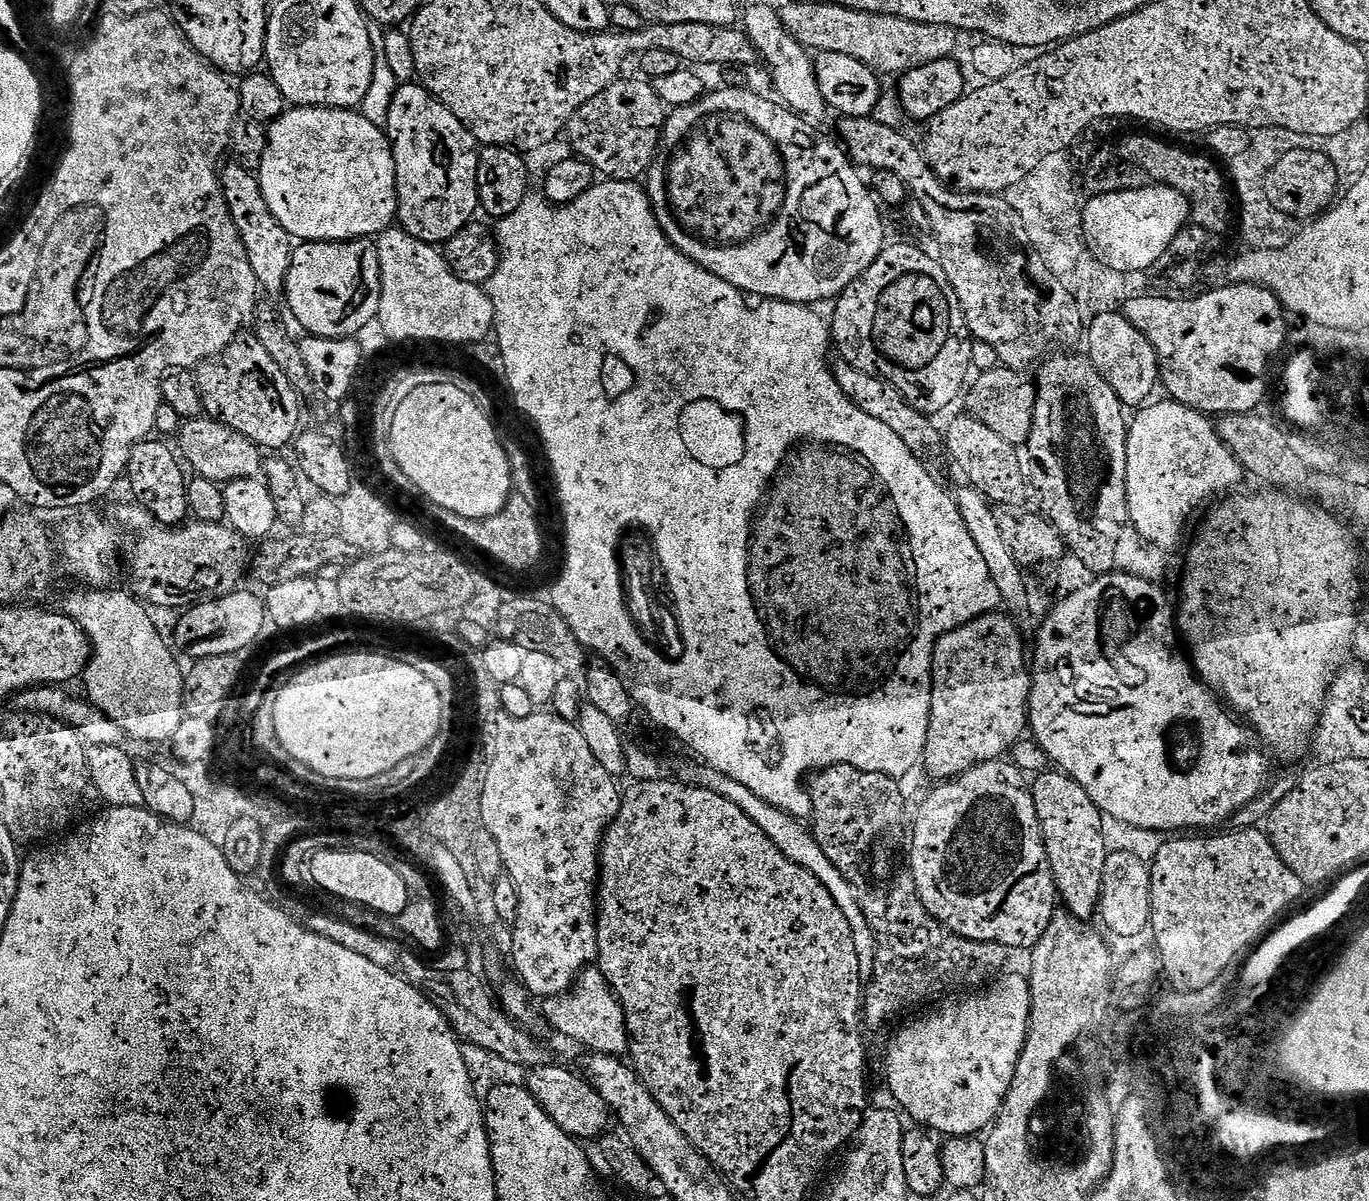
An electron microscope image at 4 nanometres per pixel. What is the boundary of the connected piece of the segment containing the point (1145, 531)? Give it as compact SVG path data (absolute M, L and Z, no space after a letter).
M1163 398L1157 404L1149 403L1126 428L1126 463L1130 520L1146 540L1166 549L1179 549L1192 516L1209 500L1235 488L1246 476L1243 465L1224 444L1217 432L1217 425L1205 413L1171 398Z

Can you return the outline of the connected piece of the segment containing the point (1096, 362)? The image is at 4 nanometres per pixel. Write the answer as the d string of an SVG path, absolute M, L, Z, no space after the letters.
M1105 314L1087 330L1086 352L1093 366L1117 392L1124 406L1143 405L1160 380L1160 362L1152 343L1123 314Z

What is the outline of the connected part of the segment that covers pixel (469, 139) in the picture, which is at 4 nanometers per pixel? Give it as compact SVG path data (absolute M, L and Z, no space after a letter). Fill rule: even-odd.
M401 83L396 90L393 98L388 118L383 127L385 136L390 142L391 154L395 160L396 172L396 193L397 193L397 219L401 229L408 236L414 237L426 244L437 245L447 242L447 240L456 236L462 228L471 223L479 213L479 194L478 194L478 170L477 164L468 162L467 167L462 168L462 174L466 174L468 178L464 178L464 188L460 192L460 188L456 186L456 174L460 172L460 168L456 168L456 158L460 158L460 144L464 144L466 148L462 148L462 152L472 154L468 160L478 160L478 141L467 126L462 123L456 114L439 99L428 91L427 87L421 86L419 83L413 84ZM448 170L448 174L440 174Z

